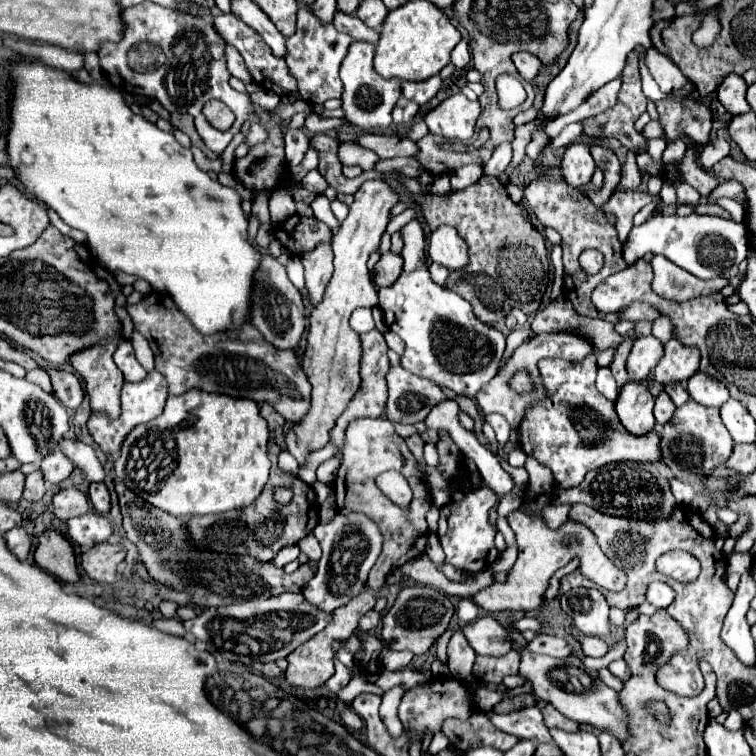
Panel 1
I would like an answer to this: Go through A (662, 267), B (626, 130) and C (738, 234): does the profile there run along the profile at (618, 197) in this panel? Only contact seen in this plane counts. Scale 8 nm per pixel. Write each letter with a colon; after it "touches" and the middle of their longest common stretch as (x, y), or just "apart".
A: apart
B: apart
C: touches (628, 234)

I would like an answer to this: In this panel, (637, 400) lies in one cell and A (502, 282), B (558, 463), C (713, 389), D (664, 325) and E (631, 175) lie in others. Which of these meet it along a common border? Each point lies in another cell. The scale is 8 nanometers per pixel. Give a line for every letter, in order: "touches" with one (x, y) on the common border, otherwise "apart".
A: apart
B: touches (625, 427)
C: apart
D: apart
E: apart

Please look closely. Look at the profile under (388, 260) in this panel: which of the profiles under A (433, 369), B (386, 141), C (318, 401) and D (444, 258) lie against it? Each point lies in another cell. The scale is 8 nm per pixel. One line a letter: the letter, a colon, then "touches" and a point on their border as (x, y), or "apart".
A: touches (398, 276)
B: apart
C: touches (372, 280)
D: apart

